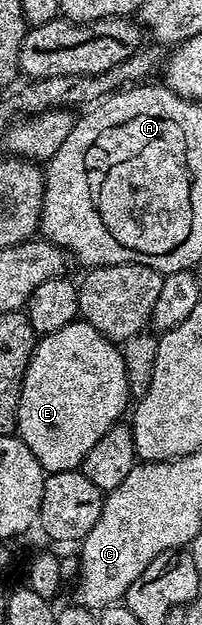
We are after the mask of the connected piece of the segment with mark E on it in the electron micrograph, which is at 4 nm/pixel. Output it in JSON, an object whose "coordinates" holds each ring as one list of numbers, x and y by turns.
{"coordinates":[[82,318,62,330,41,335,22,382,16,432,38,458,45,473,79,469,94,442,102,438,129,407,124,359,119,347]]}

